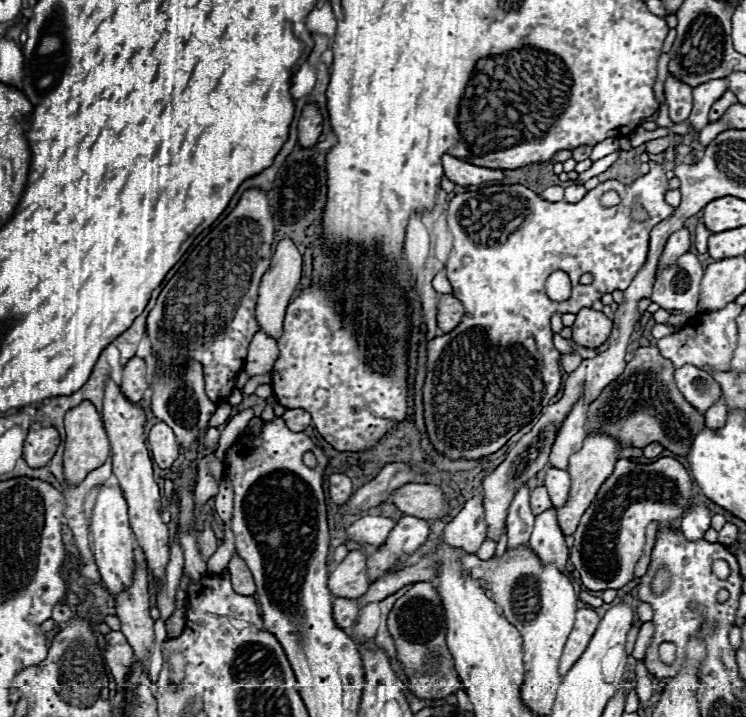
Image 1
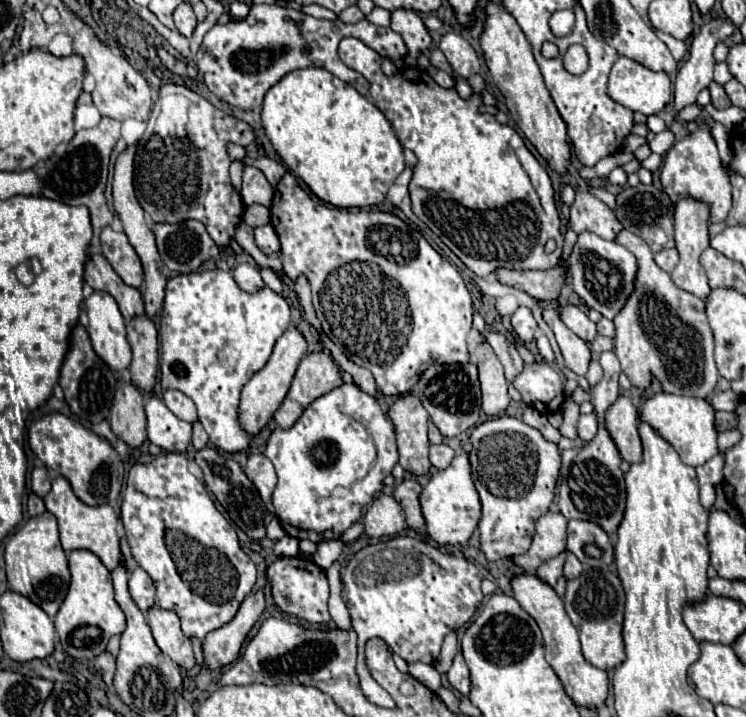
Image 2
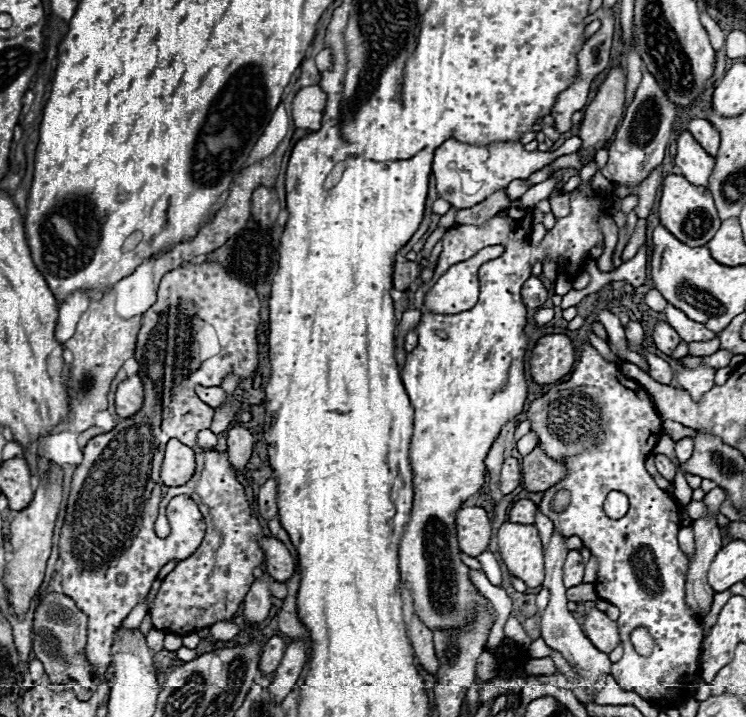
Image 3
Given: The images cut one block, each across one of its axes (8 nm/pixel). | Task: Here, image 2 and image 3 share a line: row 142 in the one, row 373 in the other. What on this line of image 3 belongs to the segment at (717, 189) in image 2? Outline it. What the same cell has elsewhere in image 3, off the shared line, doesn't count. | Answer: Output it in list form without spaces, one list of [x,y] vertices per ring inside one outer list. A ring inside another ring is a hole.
[[[682,364],[676,366],[678,384],[684,390],[688,390],[694,400],[702,398],[702,394],[706,394],[706,390],[710,390],[714,386],[714,374],[716,374],[716,370],[712,366],[704,366],[704,364],[698,364],[696,368],[686,368]]]

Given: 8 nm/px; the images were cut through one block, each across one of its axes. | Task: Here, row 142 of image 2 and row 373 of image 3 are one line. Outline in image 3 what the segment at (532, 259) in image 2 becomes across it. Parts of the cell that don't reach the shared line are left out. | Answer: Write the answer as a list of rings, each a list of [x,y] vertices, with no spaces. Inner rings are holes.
[[[572,192],[572,212],[564,218],[558,218],[556,226],[542,238],[542,248],[528,246],[530,234],[532,234],[532,208],[506,208],[498,212],[486,228],[470,226],[470,224],[454,224],[446,230],[442,238],[442,254],[440,262],[434,270],[432,280],[438,280],[450,264],[460,264],[464,260],[470,260],[476,252],[480,252],[486,246],[502,244],[506,252],[480,266],[478,280],[480,280],[480,298],[474,308],[460,312],[460,314],[432,314],[422,306],[424,294],[430,290],[432,280],[418,286],[414,294],[414,302],[420,306],[422,320],[418,322],[418,346],[406,356],[406,366],[400,370],[402,382],[406,386],[406,392],[410,396],[410,402],[414,406],[414,434],[410,442],[410,466],[412,466],[412,486],[414,486],[414,502],[410,510],[408,524],[404,526],[404,534],[400,540],[400,576],[408,584],[414,596],[414,608],[416,614],[422,618],[422,622],[430,628],[460,628],[464,626],[472,614],[476,604],[482,600],[478,590],[472,586],[468,578],[468,566],[460,562],[460,548],[456,538],[456,524],[454,516],[458,508],[474,496],[482,484],[484,484],[484,458],[488,456],[492,444],[500,436],[502,428],[516,420],[518,414],[524,412],[524,404],[528,398],[528,382],[524,376],[524,354],[528,348],[528,308],[522,302],[522,286],[530,278],[530,270],[534,262],[552,260],[556,266],[562,266],[564,274],[570,278],[580,274],[584,270],[584,262],[590,256],[590,250],[594,246],[604,244],[604,234],[600,232],[598,220],[604,218],[610,210],[612,194],[594,194],[584,196],[582,192]]]

